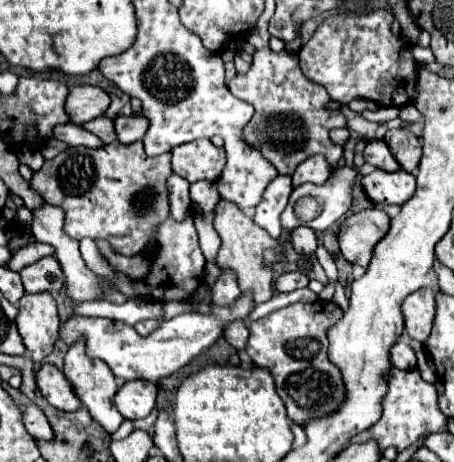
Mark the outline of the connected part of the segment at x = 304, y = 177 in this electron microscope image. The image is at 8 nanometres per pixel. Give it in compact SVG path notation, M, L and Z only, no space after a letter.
M312 155L306 161L302 161L294 175L292 175L292 183L326 183L326 179L330 177L330 163L326 161L326 157L322 155Z

